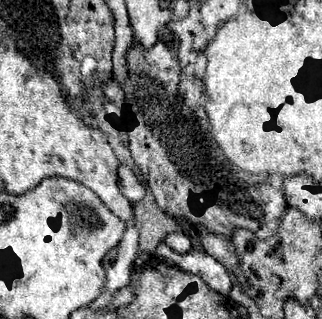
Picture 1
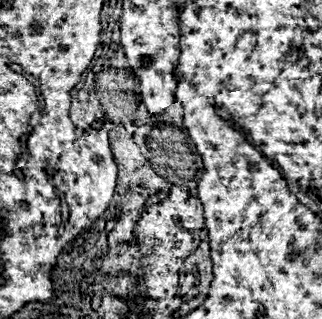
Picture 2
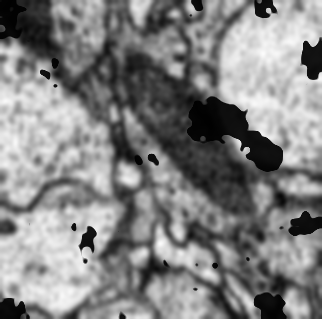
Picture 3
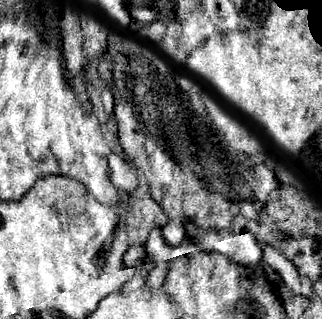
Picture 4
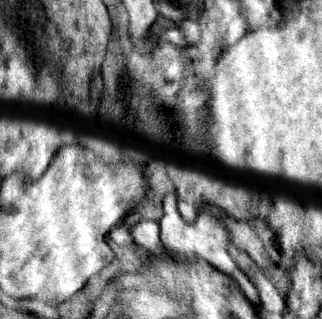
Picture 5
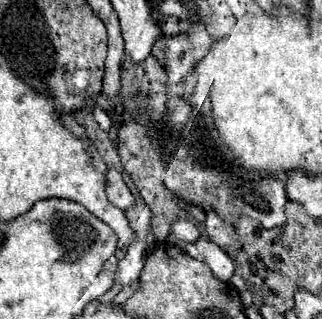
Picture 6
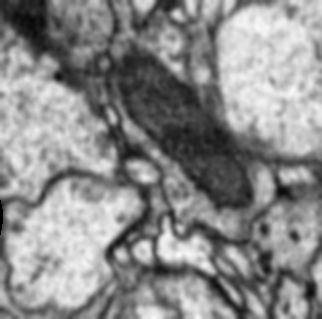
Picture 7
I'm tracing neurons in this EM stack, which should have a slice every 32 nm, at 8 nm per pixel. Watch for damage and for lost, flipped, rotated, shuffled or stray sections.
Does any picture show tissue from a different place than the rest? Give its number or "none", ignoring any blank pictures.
2

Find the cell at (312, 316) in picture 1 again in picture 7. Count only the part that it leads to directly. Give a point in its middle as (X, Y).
(292, 300)

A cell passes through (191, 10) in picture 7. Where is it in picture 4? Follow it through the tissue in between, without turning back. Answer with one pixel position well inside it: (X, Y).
(158, 29)

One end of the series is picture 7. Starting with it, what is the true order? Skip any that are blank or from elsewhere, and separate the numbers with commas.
7, 5, 3, 4, 1, 6

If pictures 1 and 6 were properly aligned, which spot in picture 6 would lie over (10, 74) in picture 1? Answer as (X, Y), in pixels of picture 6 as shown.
(7, 89)

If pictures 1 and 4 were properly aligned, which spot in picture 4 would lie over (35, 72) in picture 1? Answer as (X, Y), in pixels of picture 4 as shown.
(40, 55)

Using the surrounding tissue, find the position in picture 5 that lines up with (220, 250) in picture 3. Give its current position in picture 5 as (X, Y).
(232, 229)

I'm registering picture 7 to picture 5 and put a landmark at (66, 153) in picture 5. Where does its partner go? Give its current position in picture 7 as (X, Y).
(62, 183)

